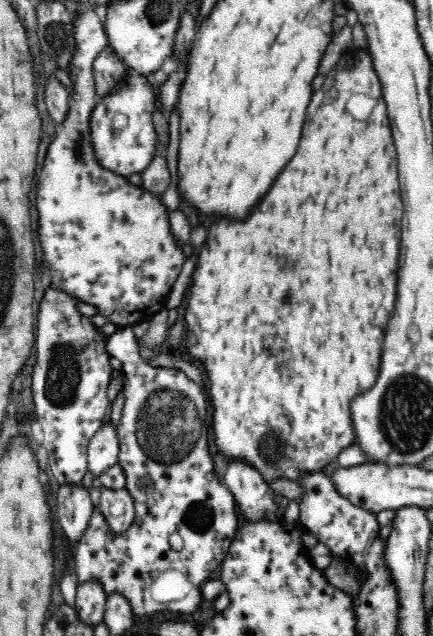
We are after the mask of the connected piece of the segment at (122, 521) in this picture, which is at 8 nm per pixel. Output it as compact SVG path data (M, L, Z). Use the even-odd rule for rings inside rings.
M102 486L98 506L114 534L124 533L134 523L134 500L126 488L111 490Z

